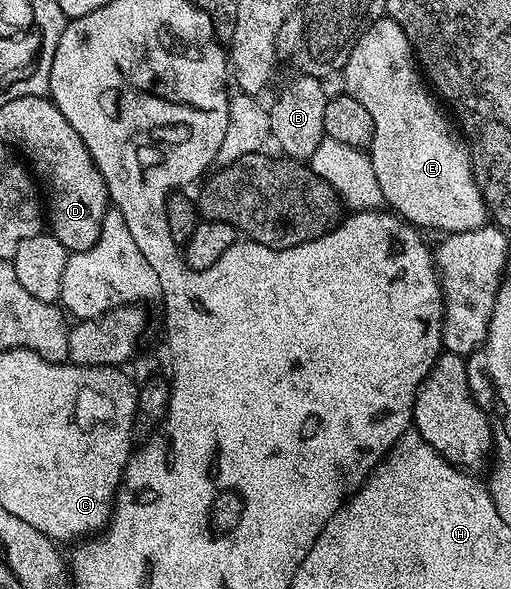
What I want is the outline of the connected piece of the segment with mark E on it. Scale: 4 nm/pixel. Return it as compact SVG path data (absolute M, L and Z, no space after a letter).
M386 17L376 18L372 23L375 24L368 31L366 28L353 45L342 74L346 94L357 97L357 101L365 105L369 117L373 117L373 141L369 154L373 161L373 173L377 173L377 185L381 185L384 204L400 219L420 229L432 227L442 233L454 233L484 226L489 216L483 194L475 184L475 170L471 167L472 148L453 126L448 112L425 82L415 53L411 50L409 37L405 37L401 25Z

